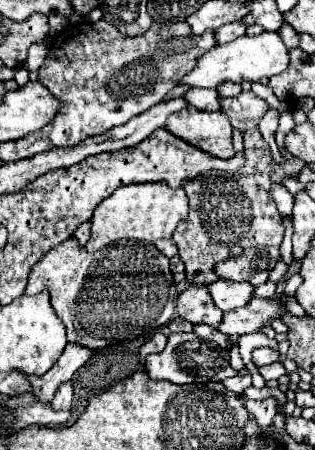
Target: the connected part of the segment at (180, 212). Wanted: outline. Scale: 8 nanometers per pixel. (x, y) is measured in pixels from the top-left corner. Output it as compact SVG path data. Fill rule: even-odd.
M141 183L141 185L123 185L113 195L105 197L93 213L91 237L85 245L87 251L97 251L103 245L109 245L119 239L137 239L137 241L157 241L171 237L177 223L187 219L189 203L183 189L171 189L165 183Z

